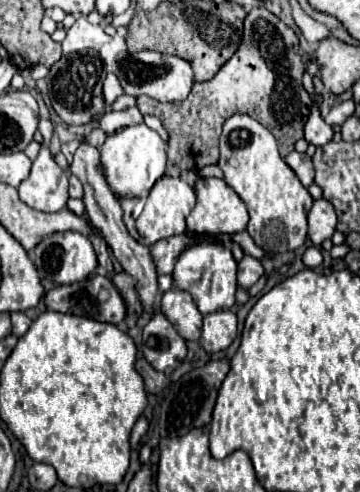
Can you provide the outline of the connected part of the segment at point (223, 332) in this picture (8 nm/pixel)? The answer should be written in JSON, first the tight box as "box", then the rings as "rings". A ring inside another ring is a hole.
{"box":[199,310,237,354],"rings":[[[231,310],[213,312],[203,318],[203,332],[199,342],[209,354],[229,348],[235,336],[237,336],[237,318]]]}

